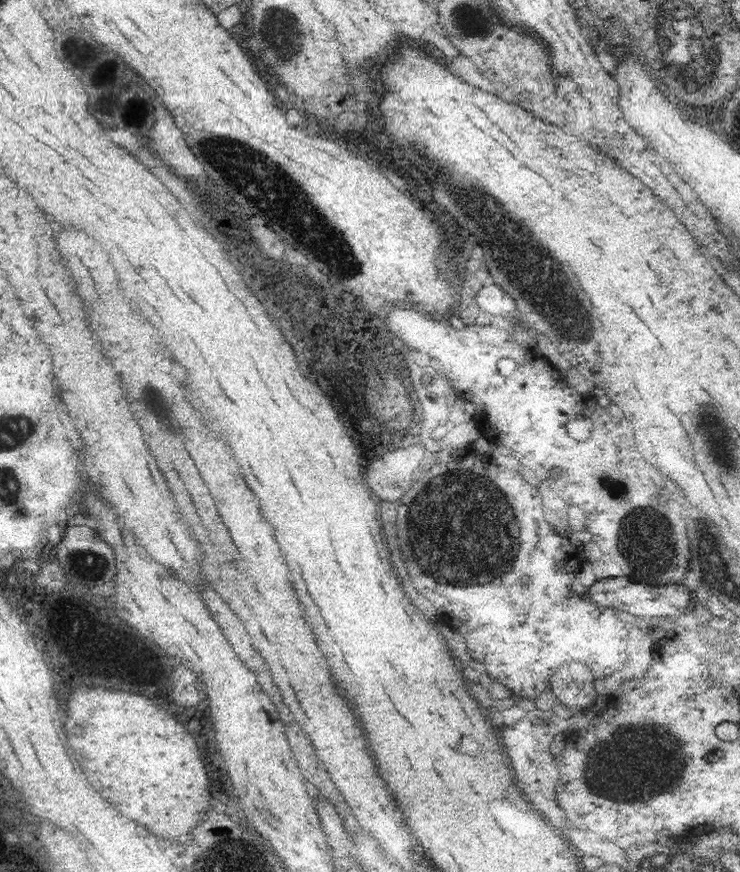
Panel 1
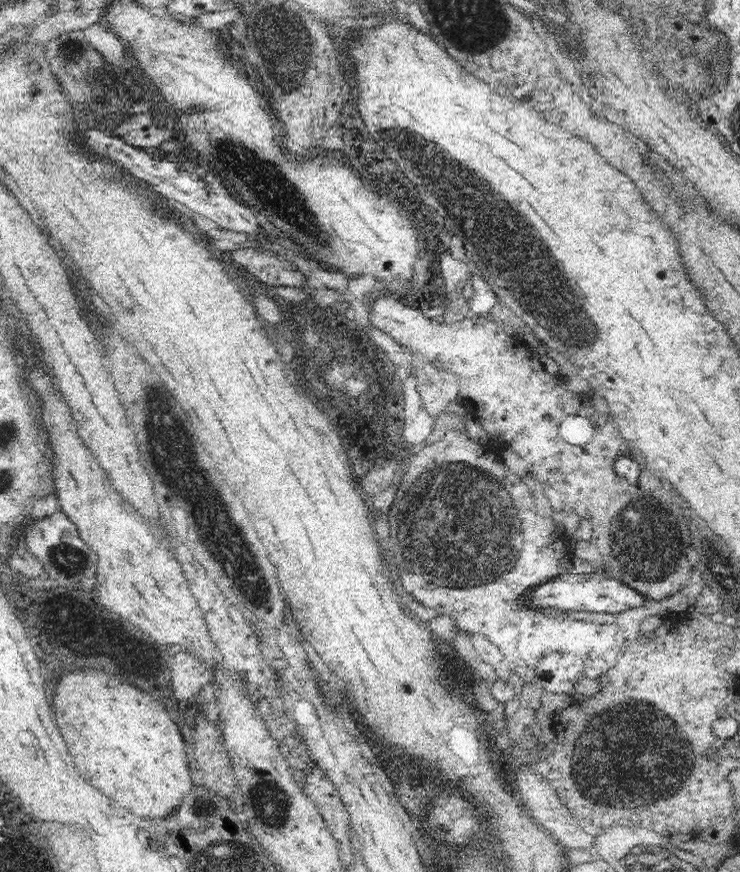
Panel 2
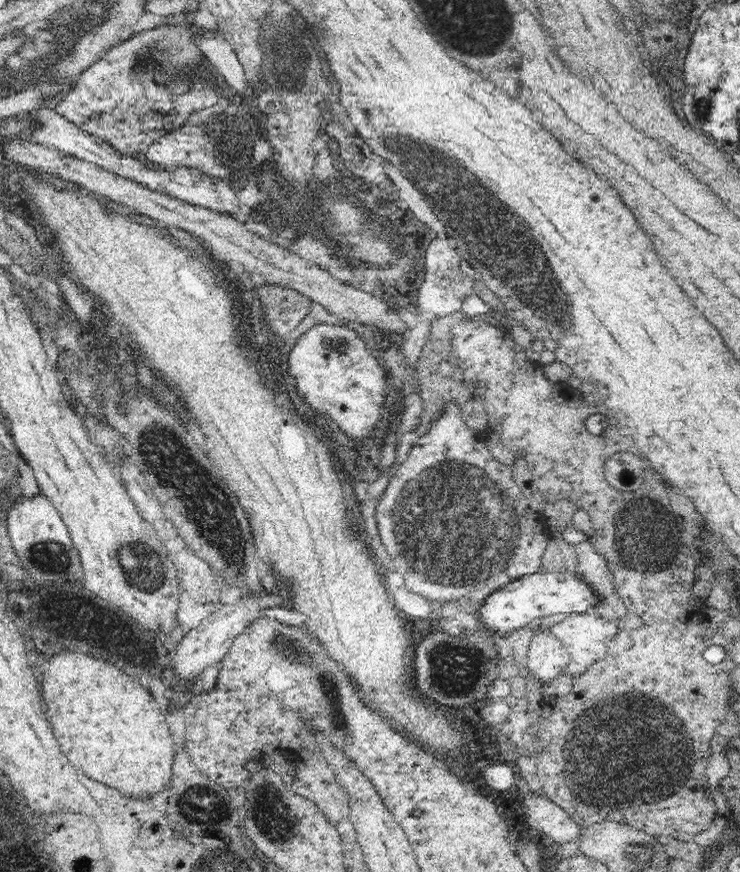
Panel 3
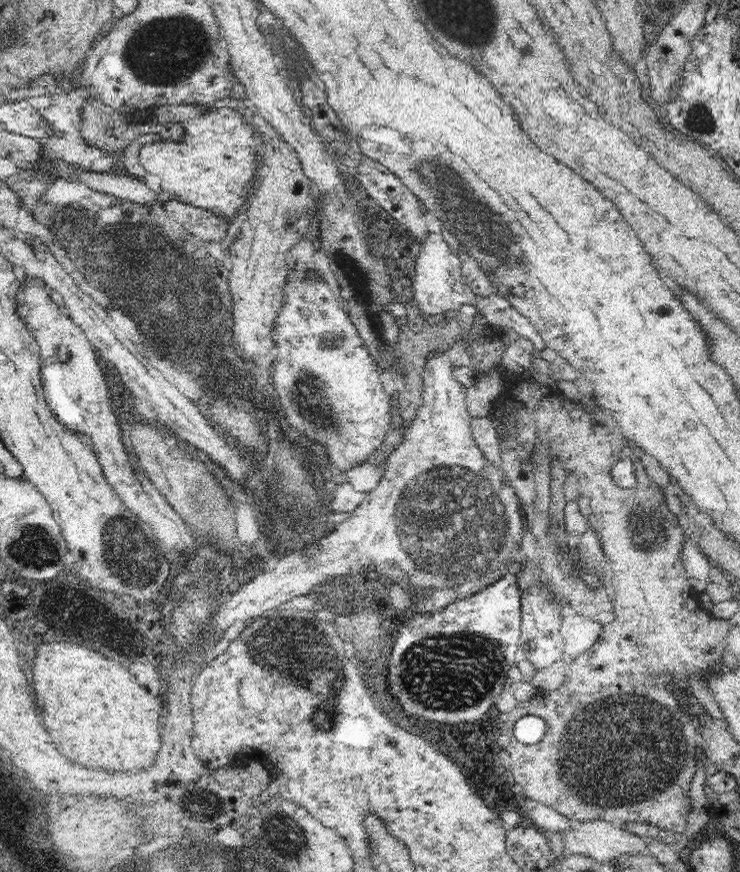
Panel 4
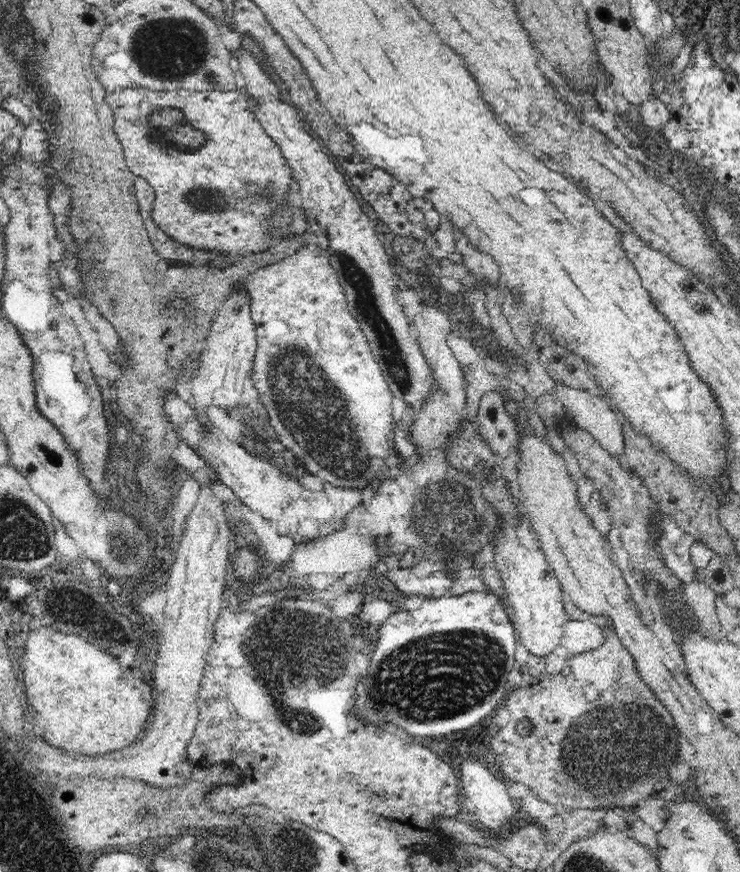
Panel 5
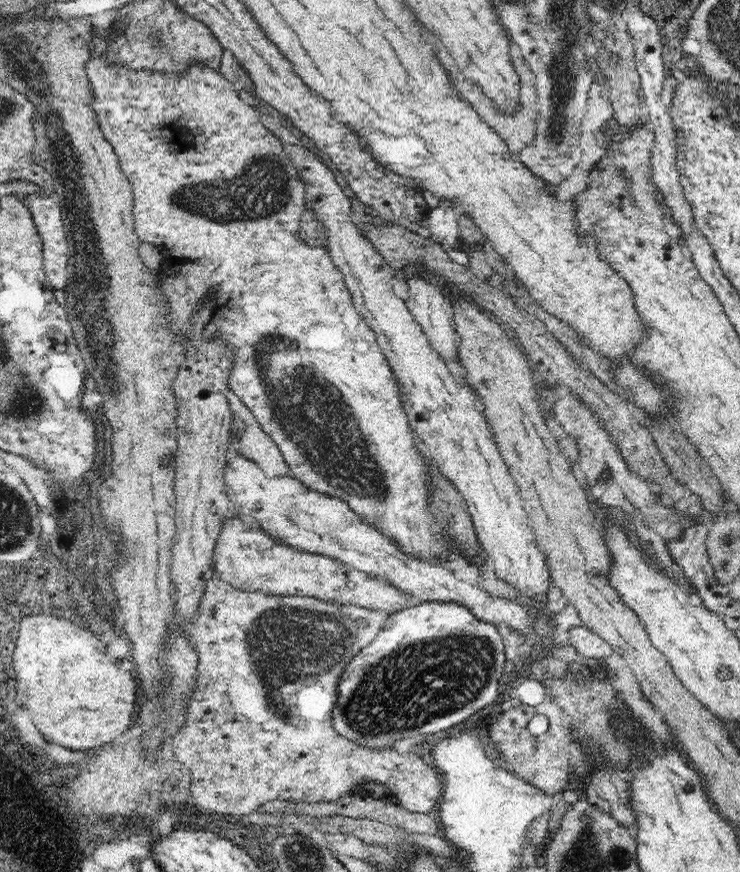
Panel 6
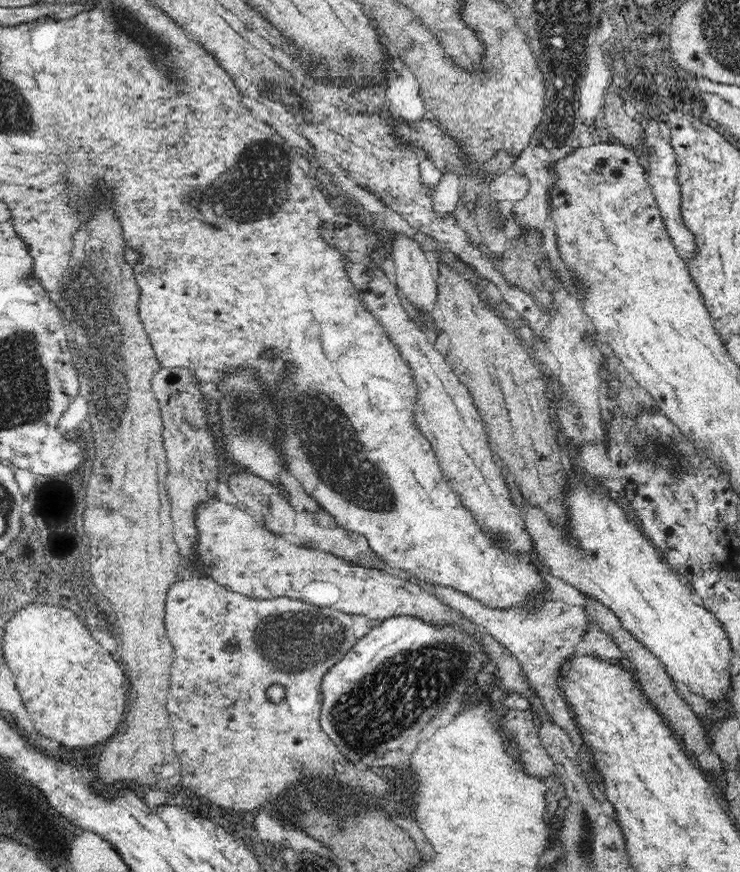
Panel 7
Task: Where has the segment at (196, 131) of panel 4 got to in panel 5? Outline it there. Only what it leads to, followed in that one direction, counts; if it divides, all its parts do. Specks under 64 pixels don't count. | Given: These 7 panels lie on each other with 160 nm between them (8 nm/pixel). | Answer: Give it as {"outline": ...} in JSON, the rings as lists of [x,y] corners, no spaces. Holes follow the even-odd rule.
{"outline":[[[125,88],[124,90],[117,90],[116,93],[107,94],[107,103],[111,106],[113,110],[113,116],[115,117],[115,131],[116,134],[120,137],[120,140],[124,145],[124,157],[130,171],[134,174],[139,174],[146,178],[148,182],[154,187],[156,191],[156,202],[154,203],[154,208],[152,209],[152,216],[154,222],[156,222],[164,232],[167,232],[174,240],[181,242],[182,244],[190,245],[196,248],[203,248],[208,250],[221,250],[222,252],[248,252],[248,250],[260,250],[268,244],[268,239],[266,239],[266,216],[270,214],[270,210],[274,206],[278,206],[286,196],[289,195],[288,188],[290,188],[290,183],[293,180],[292,171],[288,165],[287,160],[281,154],[281,148],[278,146],[278,143],[262,128],[261,123],[257,119],[257,114],[255,113],[255,105],[251,102],[251,99],[246,97],[239,89],[231,89],[230,92],[192,92],[192,91],[150,91],[144,89],[132,89]],[[164,108],[177,108],[185,113],[185,122],[189,123],[190,126],[200,130],[206,136],[205,142],[199,147],[194,148],[193,150],[180,150],[179,147],[176,148],[174,144],[164,144],[163,141],[155,142],[149,140],[147,137],[147,123],[149,115],[155,111]]]}

